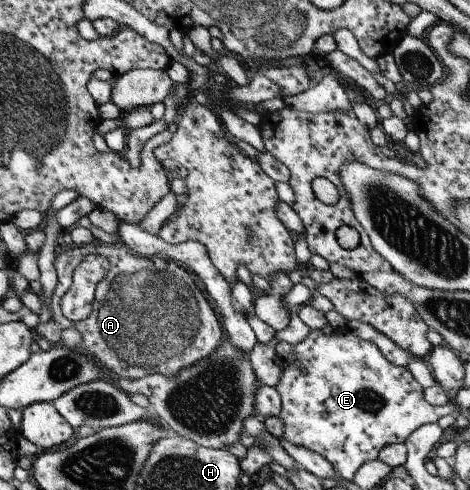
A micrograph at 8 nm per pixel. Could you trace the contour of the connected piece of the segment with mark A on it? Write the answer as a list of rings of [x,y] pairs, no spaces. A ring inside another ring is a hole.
[[[119,239],[99,253],[106,258],[108,271],[95,287],[88,317],[72,324],[59,310],[59,299],[69,288],[71,274],[84,256],[84,246],[80,244],[57,251],[53,261],[57,282],[50,298],[52,316],[48,322],[36,324],[33,329],[36,337],[43,337],[55,346],[64,328],[74,328],[80,332],[84,342],[82,350],[90,360],[117,378],[127,380],[150,374],[172,378],[216,352],[222,340],[220,324],[184,268],[167,257],[138,256]]]

